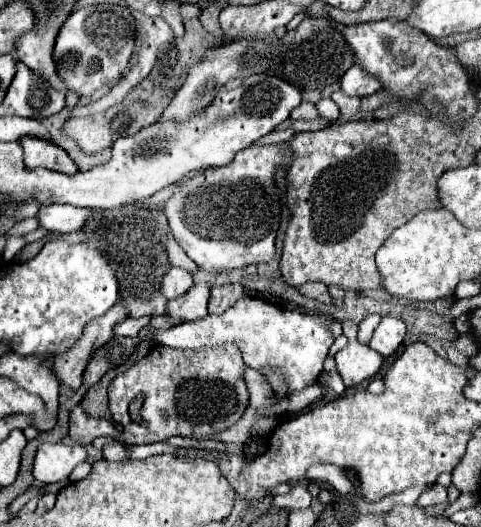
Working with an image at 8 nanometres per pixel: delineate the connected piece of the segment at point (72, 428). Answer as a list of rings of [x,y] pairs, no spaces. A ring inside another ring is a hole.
[[[81,406],[73,408],[69,418],[69,438],[85,446],[85,444],[91,444],[95,436],[99,436],[99,432],[95,432],[95,418],[85,414]]]

